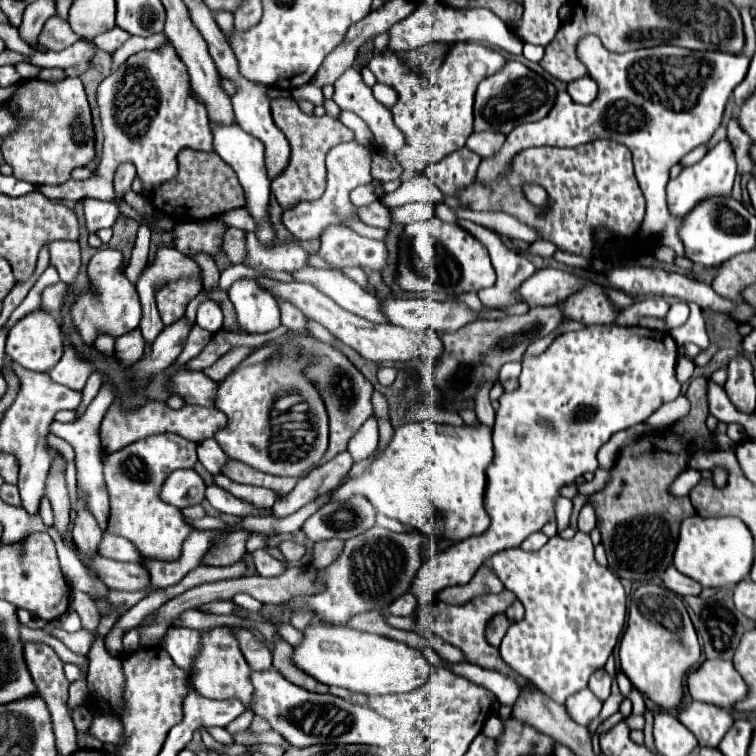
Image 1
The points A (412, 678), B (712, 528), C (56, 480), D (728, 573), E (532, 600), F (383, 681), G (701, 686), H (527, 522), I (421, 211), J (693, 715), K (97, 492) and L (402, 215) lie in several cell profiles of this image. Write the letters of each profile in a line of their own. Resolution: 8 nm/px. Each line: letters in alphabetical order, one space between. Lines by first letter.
A F
B D
C
E
G
H
I L
J
K

